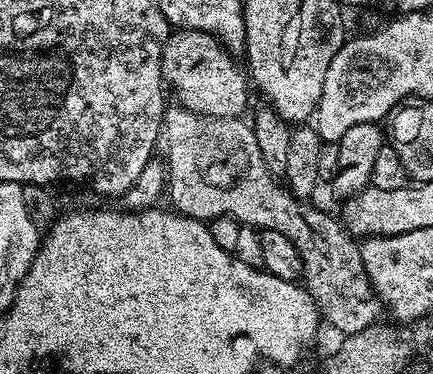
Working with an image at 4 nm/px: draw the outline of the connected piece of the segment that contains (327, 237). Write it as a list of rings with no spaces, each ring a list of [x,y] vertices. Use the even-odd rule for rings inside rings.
[[[172,104],[164,111],[164,129],[162,146],[168,149],[166,161],[166,198],[169,198],[171,209],[186,218],[199,218],[207,224],[213,218],[232,218],[248,228],[260,230],[277,230],[298,248],[298,256],[302,256],[304,277],[302,285],[316,302],[320,311],[327,311],[328,294],[337,294],[336,310],[340,313],[341,335],[355,334],[358,329],[356,314],[361,323],[368,324],[382,314],[382,303],[376,297],[374,288],[366,276],[366,268],[362,264],[362,252],[357,239],[344,229],[339,217],[331,218],[324,210],[311,206],[311,201],[298,198],[287,185],[278,183],[277,175],[266,168],[266,160],[262,158],[262,148],[258,148],[258,140],[254,136],[251,125],[243,117],[211,118],[205,114],[195,114],[185,106]]]

